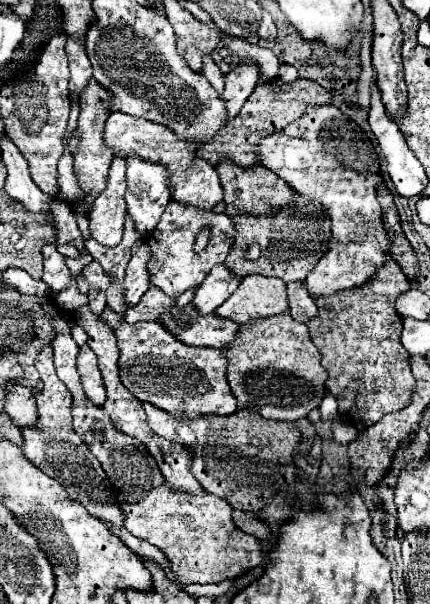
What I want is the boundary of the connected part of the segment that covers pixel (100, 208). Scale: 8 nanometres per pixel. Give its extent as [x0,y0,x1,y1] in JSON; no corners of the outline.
[88,156,126,246]

